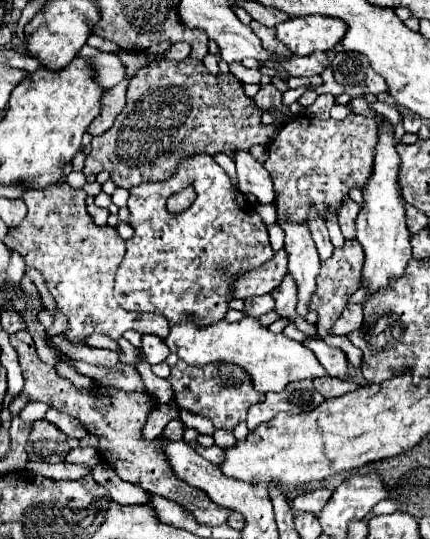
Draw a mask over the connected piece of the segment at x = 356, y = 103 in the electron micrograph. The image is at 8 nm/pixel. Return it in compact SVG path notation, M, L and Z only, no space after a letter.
M365 97L363 99L353 99L351 107L353 107L353 113L361 113L365 117L377 117L377 111L369 109L369 103L365 101Z

